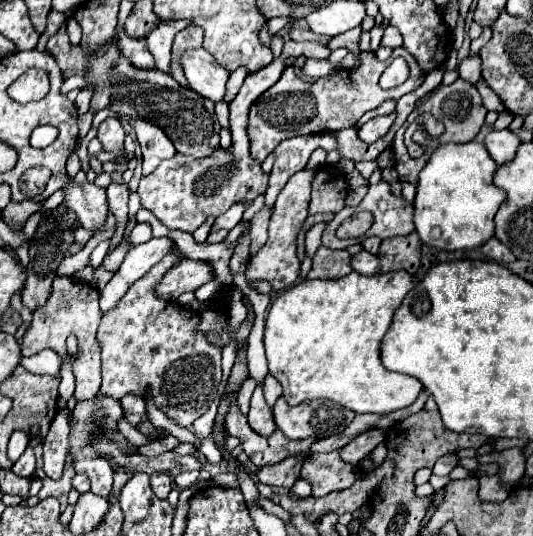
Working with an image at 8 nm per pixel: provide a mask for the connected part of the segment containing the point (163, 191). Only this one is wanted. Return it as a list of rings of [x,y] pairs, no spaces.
[[[287,40],[283,54],[275,58],[269,66],[261,68],[261,72],[251,72],[239,94],[229,102],[229,130],[233,136],[233,142],[227,150],[219,148],[213,152],[213,156],[207,158],[191,158],[183,154],[175,154],[169,160],[163,160],[153,174],[143,176],[139,182],[139,196],[141,196],[141,206],[151,210],[161,224],[165,224],[169,230],[185,230],[192,234],[207,220],[207,218],[219,218],[225,214],[235,202],[245,202],[247,198],[257,198],[259,194],[265,194],[269,186],[269,174],[261,170],[261,162],[253,160],[249,152],[249,134],[247,134],[247,124],[249,124],[249,108],[251,104],[267,90],[271,88],[283,68],[285,68],[285,58],[287,56],[309,56],[309,58],[329,58],[331,50],[325,44],[315,44],[315,42],[295,42]]]

